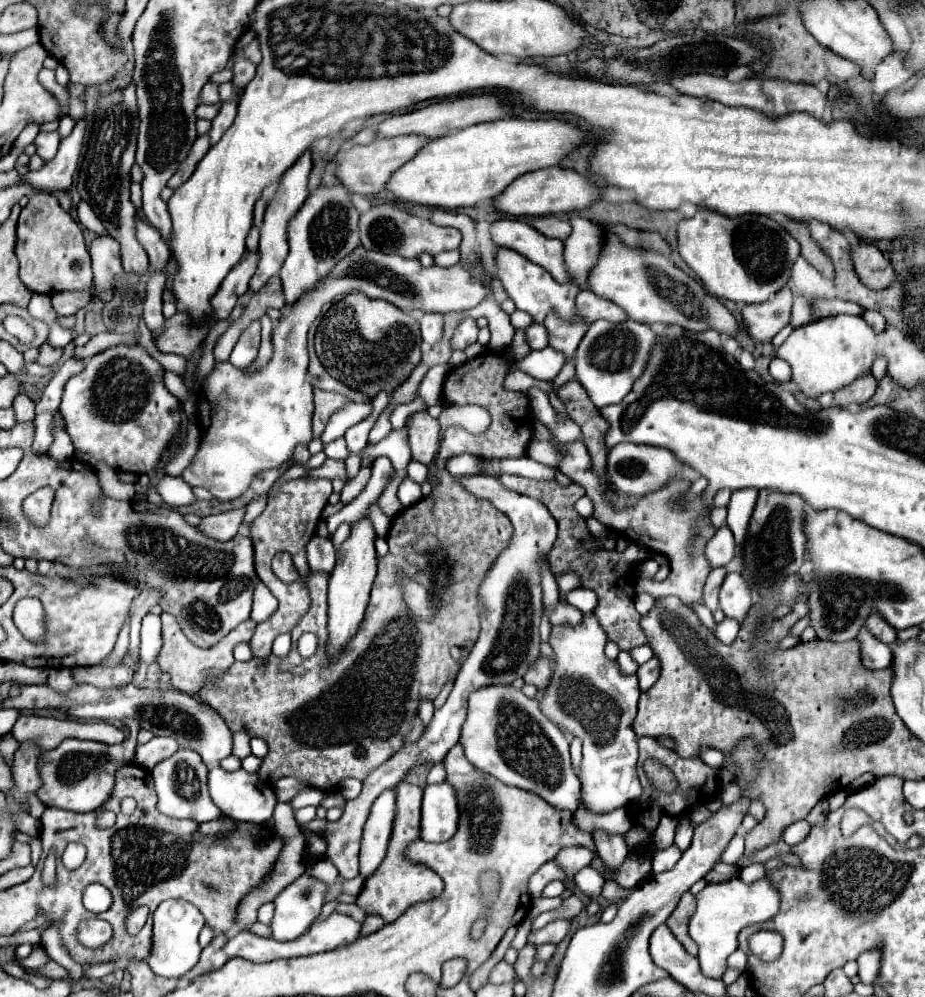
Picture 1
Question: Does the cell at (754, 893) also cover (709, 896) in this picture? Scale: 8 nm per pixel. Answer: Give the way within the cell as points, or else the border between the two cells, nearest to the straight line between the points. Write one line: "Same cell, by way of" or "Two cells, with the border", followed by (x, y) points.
Same cell, by way of (732, 899)

